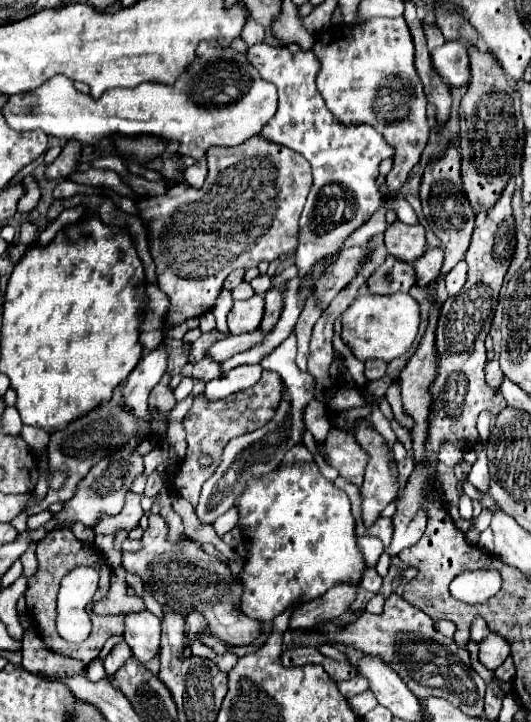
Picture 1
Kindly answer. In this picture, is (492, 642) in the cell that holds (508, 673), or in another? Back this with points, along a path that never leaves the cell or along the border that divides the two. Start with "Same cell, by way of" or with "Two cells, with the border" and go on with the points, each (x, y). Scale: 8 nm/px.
Two cells, with the border (494, 671), (505, 662), (509, 655), (511, 655)

